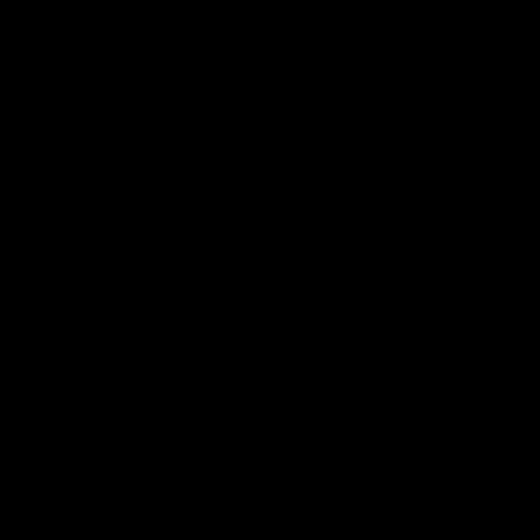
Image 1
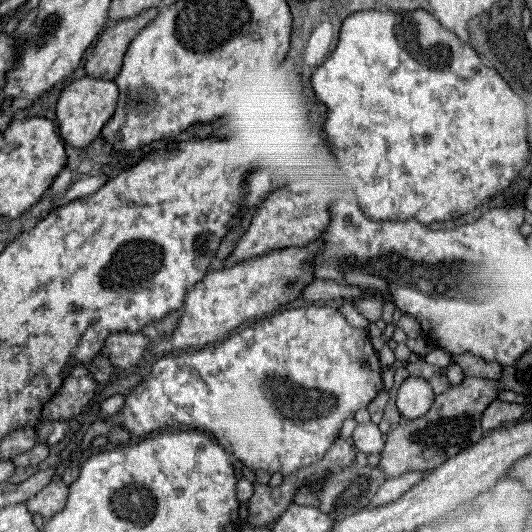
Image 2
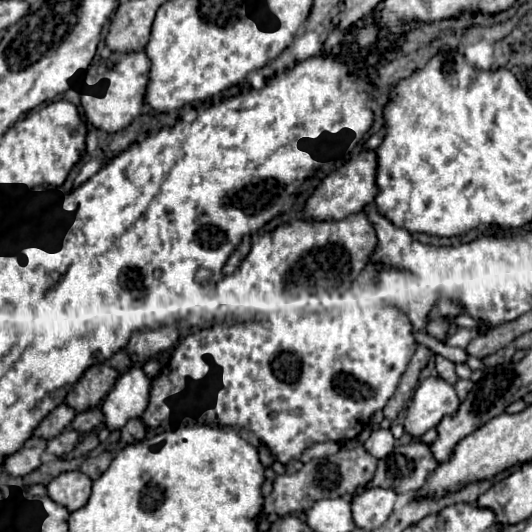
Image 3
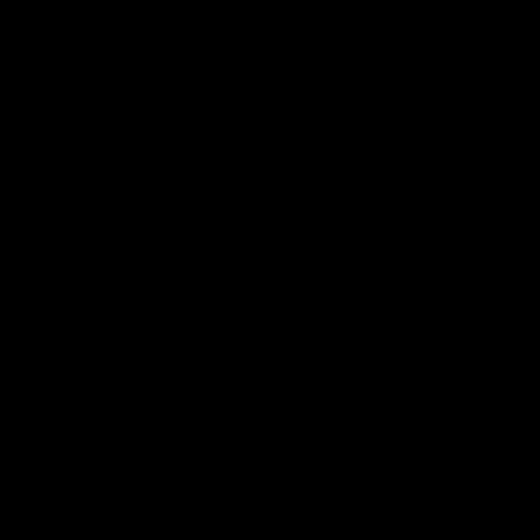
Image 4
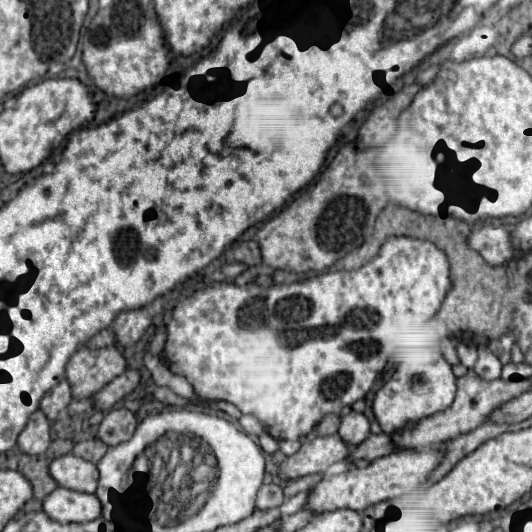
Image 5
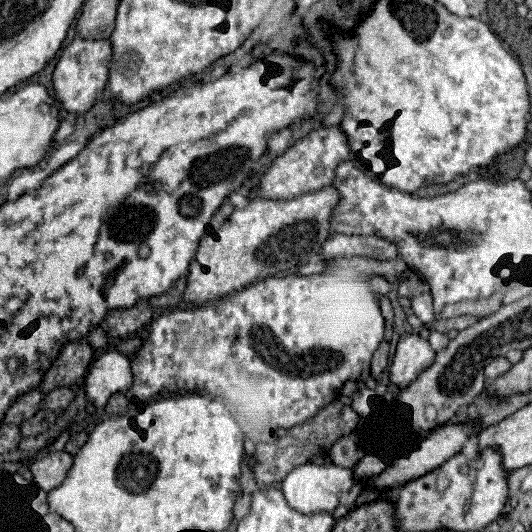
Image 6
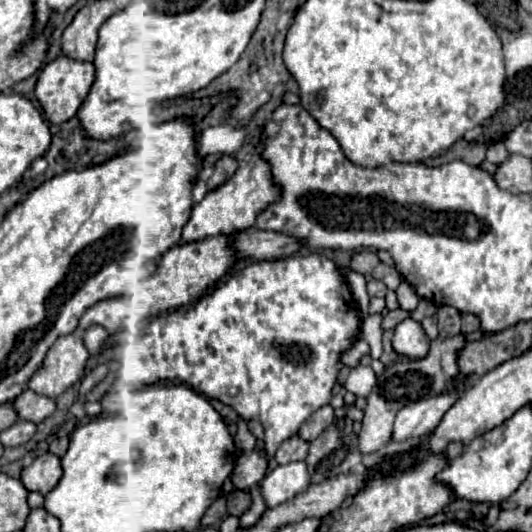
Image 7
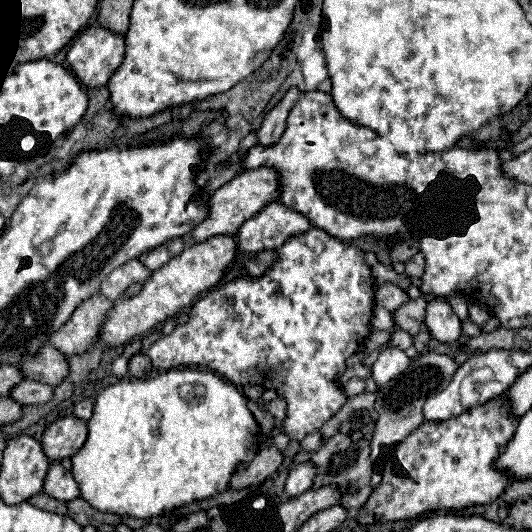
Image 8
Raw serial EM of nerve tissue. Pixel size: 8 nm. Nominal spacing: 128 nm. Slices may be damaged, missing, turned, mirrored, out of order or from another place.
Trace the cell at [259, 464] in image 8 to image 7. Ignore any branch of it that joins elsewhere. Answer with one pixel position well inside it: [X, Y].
[251, 469]

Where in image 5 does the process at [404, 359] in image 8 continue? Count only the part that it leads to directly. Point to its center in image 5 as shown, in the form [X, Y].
[355, 429]

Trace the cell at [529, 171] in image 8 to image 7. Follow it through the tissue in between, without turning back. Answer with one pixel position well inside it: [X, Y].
[518, 176]

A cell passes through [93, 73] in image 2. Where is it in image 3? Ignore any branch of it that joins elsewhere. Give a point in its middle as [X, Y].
[131, 29]

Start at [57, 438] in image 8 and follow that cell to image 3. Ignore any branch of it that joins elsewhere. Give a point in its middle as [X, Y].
[72, 489]

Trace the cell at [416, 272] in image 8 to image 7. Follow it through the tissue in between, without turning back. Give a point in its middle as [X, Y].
[384, 273]

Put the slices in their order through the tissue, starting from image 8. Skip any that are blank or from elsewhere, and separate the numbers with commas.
8, 7, 2, 6, 3, 5

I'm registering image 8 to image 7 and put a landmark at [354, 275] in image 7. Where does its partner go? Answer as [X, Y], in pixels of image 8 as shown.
[388, 263]

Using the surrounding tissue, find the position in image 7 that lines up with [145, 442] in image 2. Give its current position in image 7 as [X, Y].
[140, 399]

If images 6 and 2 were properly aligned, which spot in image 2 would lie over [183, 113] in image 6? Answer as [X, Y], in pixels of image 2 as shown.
[196, 150]

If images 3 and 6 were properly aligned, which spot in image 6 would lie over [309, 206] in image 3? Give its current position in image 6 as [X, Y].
[293, 172]

